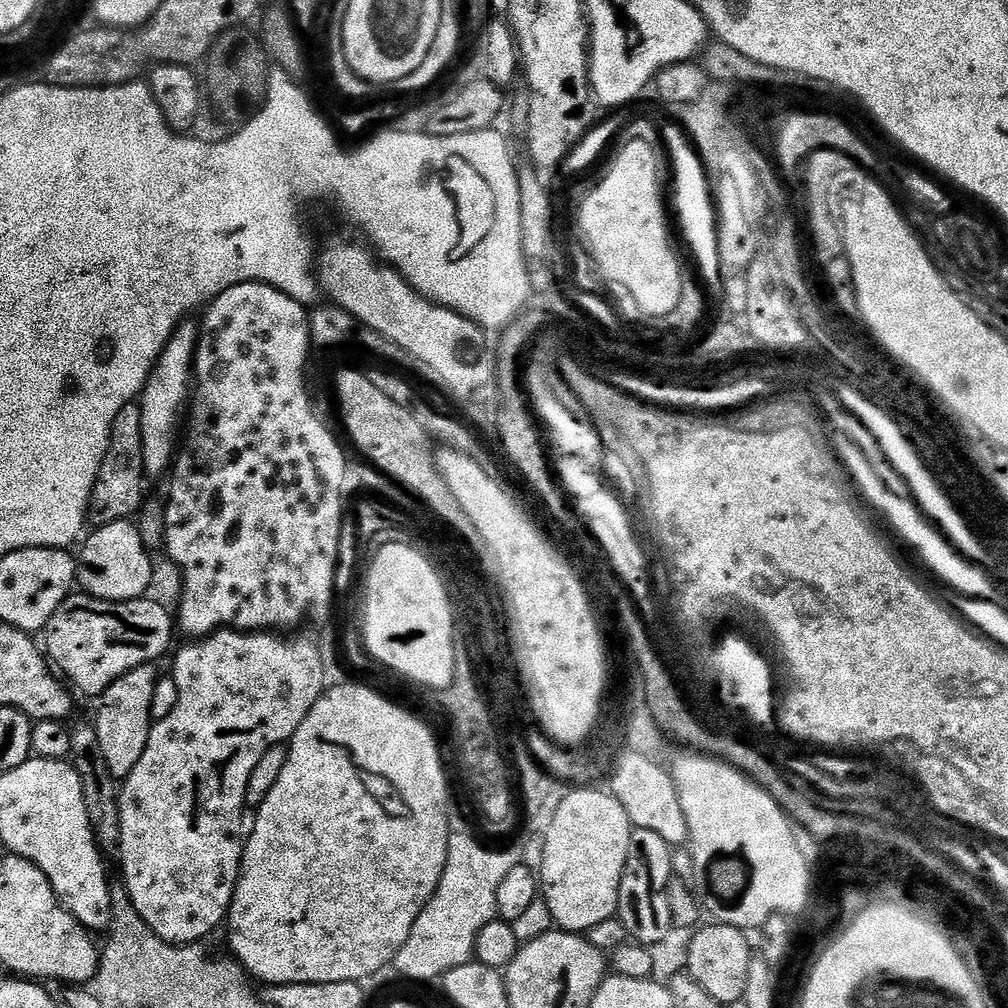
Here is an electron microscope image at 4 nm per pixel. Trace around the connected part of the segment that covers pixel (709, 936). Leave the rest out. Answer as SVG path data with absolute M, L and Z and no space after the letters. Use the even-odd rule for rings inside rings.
M719 922L706 924L697 927L692 933L692 941L688 945L686 975L694 978L694 982L698 982L698 986L702 986L714 998L718 998L718 1002L731 1006L734 1002L743 1000L746 994L754 944L748 941L749 933L745 929Z

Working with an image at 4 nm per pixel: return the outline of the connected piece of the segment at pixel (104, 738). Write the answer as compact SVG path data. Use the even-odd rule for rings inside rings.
M155 663L143 664L118 678L99 697L100 709L96 712L94 723L98 742L102 742L102 754L106 754L106 766L115 774L117 781L123 782L138 766L146 750L146 742L152 733L154 723L150 714L150 702L154 702L154 686L158 679Z

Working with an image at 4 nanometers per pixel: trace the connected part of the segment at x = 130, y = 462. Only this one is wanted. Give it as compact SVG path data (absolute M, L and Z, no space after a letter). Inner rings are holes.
M133 402L122 406L118 413L118 418L114 418L114 426L110 430L110 446L106 450L106 458L102 462L102 470L98 470L92 497L88 503L87 523L101 528L110 522L122 522L132 520L135 512L144 504L144 480L146 473L144 470L144 451L142 450L142 414L139 403Z

